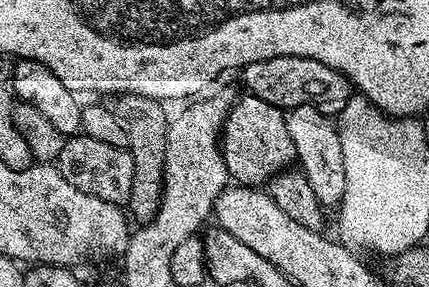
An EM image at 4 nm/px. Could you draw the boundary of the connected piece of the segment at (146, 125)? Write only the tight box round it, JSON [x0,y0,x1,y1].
[110,94,170,224]

